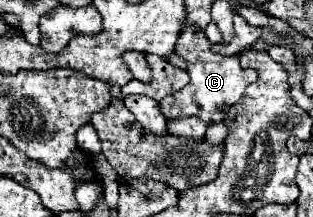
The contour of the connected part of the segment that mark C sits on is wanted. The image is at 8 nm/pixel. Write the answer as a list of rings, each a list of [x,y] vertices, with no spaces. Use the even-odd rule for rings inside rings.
[[[184,28],[174,52],[182,56],[188,62],[188,76],[190,82],[178,90],[176,94],[170,94],[160,102],[160,108],[166,118],[176,118],[176,116],[200,116],[206,124],[216,124],[222,122],[224,116],[228,114],[230,106],[240,100],[244,94],[244,88],[252,82],[256,82],[258,74],[252,68],[242,68],[240,66],[240,56],[222,56],[212,52],[204,32],[194,30],[194,28]],[[224,112],[224,116],[222,116]]]

